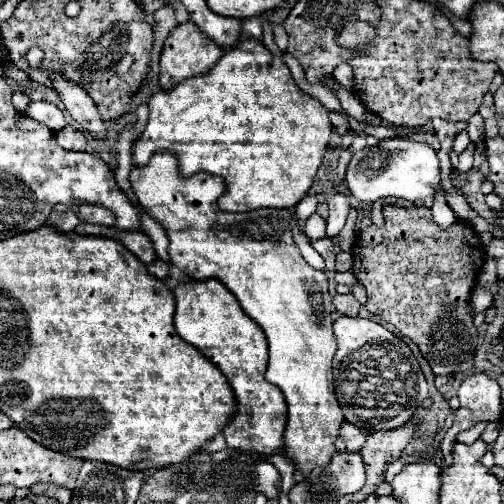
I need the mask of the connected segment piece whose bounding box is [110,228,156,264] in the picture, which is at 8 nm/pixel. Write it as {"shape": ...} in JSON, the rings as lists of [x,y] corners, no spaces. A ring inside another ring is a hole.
{"shape":[[[110,228],[110,238],[122,242],[124,246],[128,246],[136,258],[140,258],[144,264],[152,264],[156,262],[156,252],[154,252],[154,244],[152,240],[142,234],[142,232],[124,232],[124,230],[116,230]]]}

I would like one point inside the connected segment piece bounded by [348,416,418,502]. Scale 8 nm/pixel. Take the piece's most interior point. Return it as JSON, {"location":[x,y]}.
{"location":[380,448]}

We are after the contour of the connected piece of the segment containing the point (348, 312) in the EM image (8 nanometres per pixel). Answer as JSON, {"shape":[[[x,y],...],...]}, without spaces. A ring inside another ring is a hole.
{"shape":[[[336,294],[334,296],[334,306],[344,316],[358,316],[358,310],[360,310],[360,304],[354,298],[354,294]]]}

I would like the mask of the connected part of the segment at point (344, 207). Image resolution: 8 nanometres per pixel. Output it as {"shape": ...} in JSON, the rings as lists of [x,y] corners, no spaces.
{"shape":[[[338,192],[336,196],[330,196],[328,198],[328,208],[330,208],[330,214],[326,218],[326,236],[334,238],[342,230],[342,226],[346,222],[346,216],[350,212],[348,196],[342,194],[342,192]]]}

